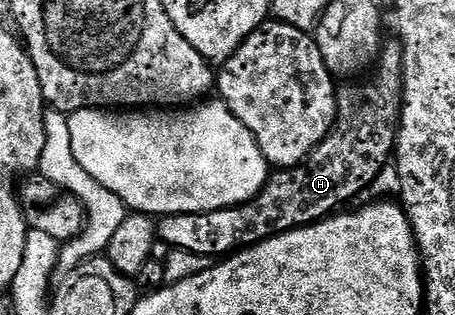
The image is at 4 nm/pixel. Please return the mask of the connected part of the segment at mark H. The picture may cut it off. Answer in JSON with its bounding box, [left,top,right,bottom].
[157,41,405,260]

